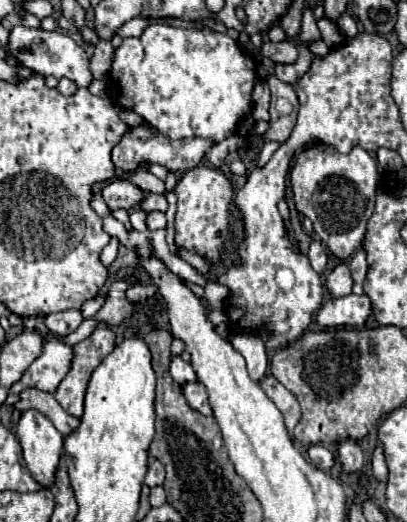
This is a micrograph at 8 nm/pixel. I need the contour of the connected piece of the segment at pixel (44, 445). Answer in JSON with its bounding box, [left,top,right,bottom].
[16,410,64,484]

